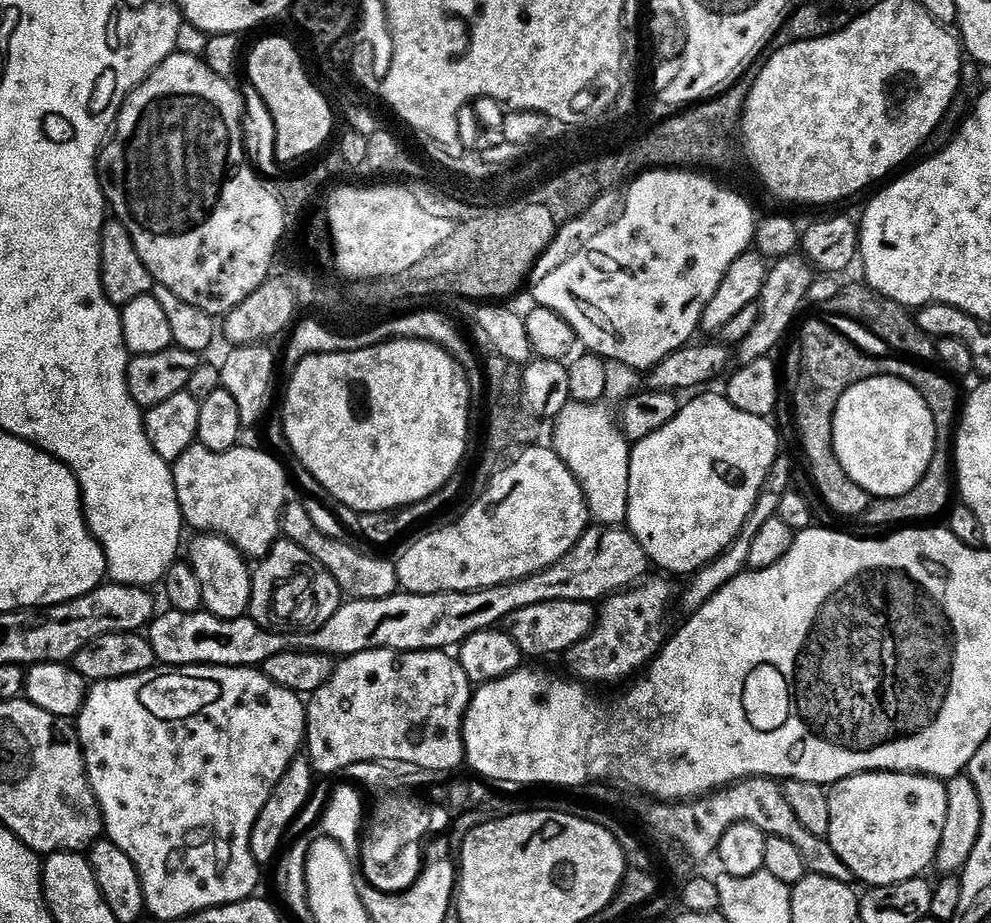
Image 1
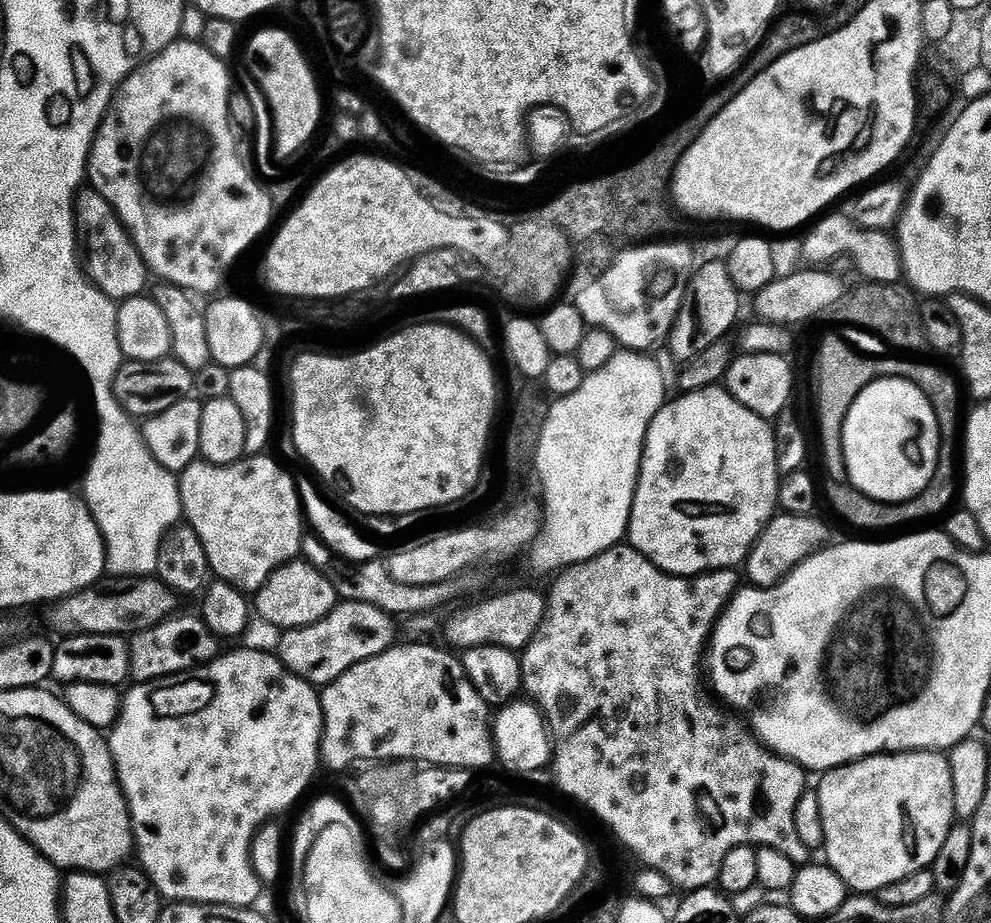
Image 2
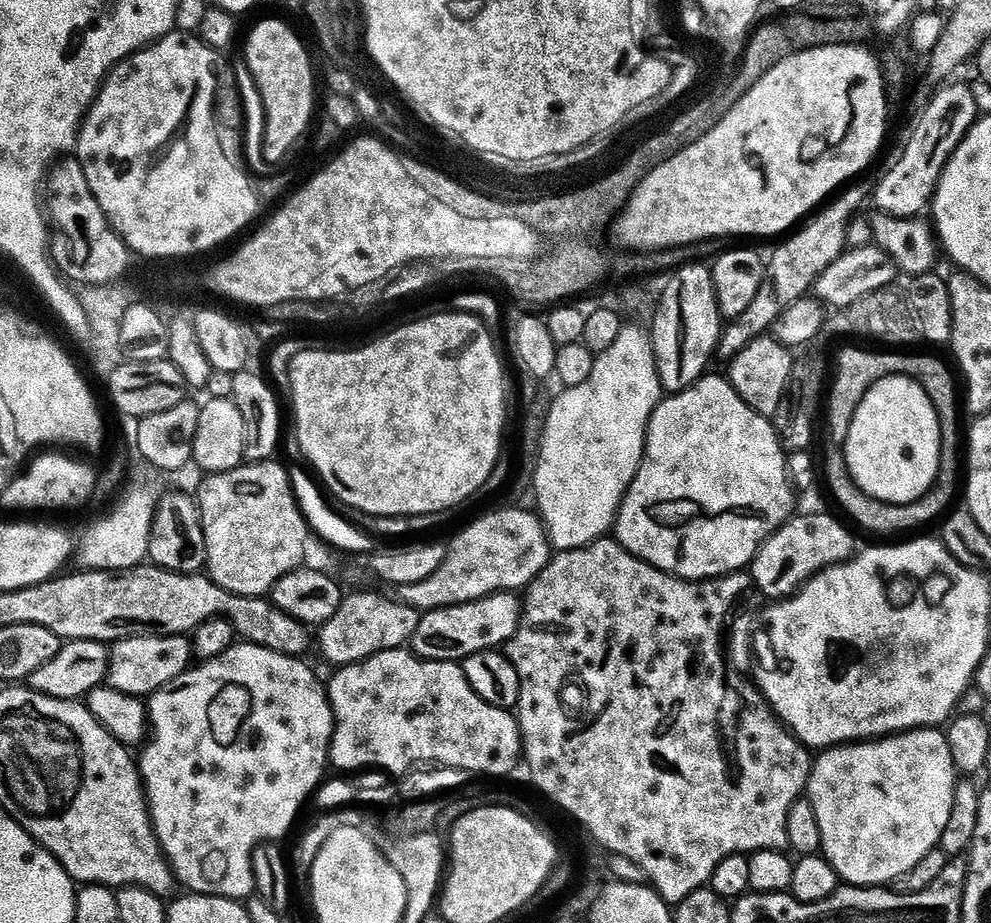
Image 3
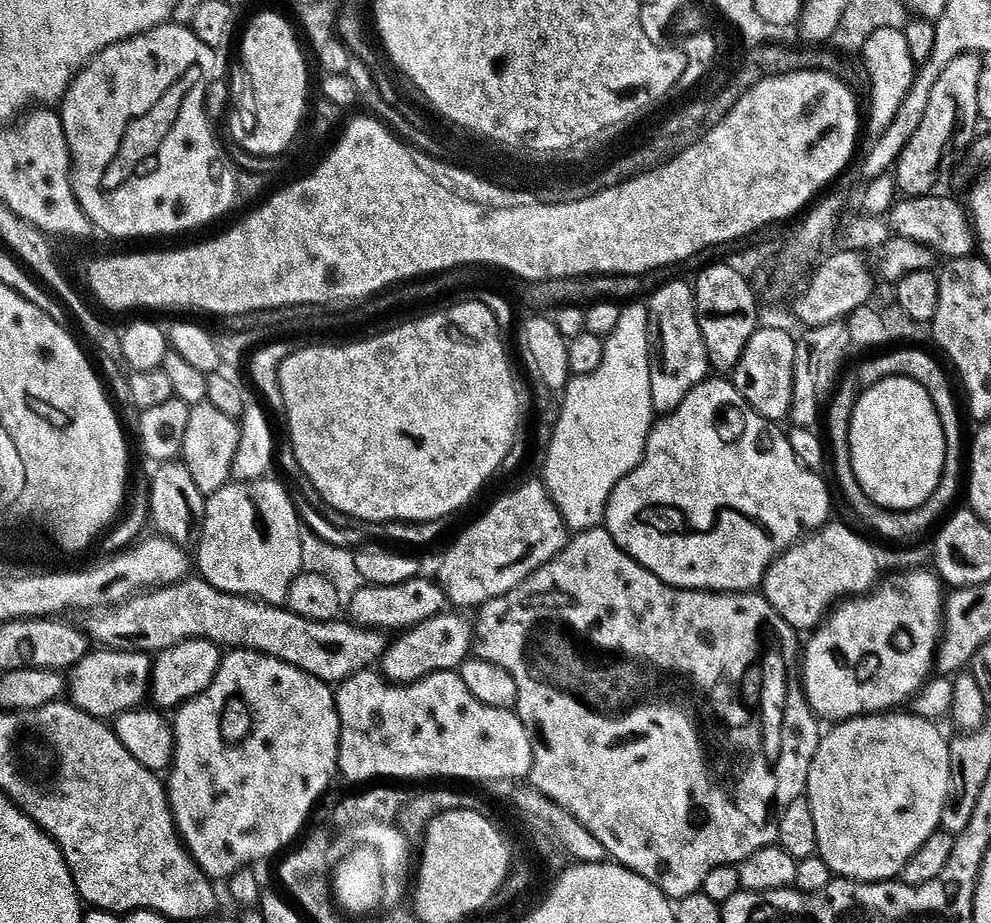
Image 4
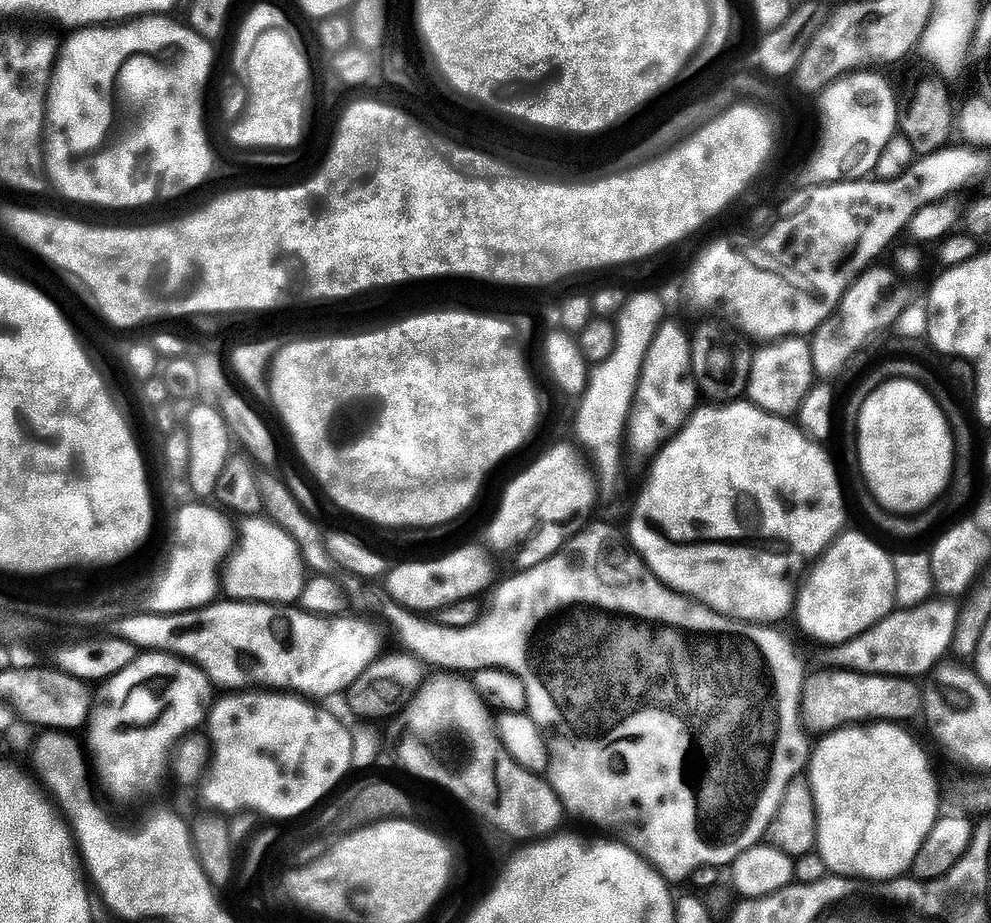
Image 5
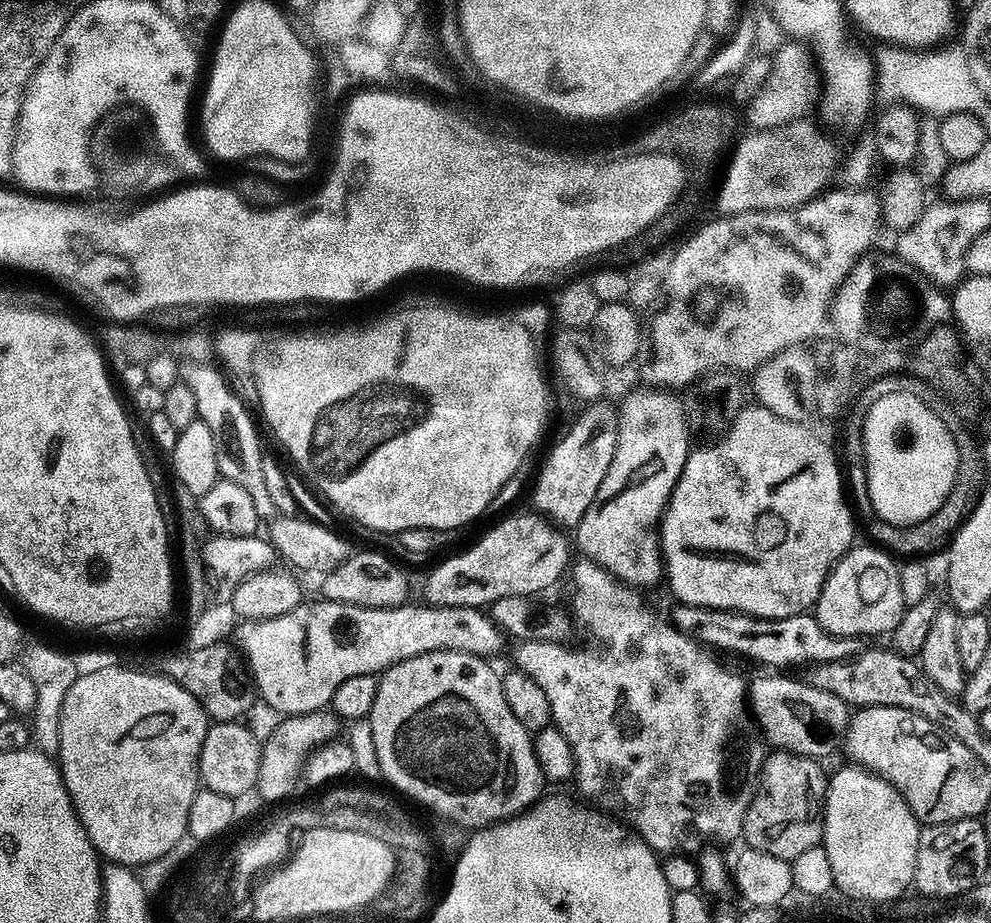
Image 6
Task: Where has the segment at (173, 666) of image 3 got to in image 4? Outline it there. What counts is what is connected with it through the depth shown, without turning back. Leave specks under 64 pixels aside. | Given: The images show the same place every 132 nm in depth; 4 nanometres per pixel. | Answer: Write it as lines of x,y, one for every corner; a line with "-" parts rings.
107,646
99,650
101,652
89,651
70,669
66,692
76,707
108,722
124,712
135,712
149,699
154,660
149,653
139,650
117,650

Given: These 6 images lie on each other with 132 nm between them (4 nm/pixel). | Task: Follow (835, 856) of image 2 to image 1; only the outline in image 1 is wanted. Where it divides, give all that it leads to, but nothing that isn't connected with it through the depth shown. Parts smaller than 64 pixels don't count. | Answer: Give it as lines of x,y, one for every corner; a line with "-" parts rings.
863,772
831,785
828,797
831,824
826,838
838,858
850,866
853,877
864,886
877,888
915,880
935,865
948,813
945,781
935,776
918,776
915,772

